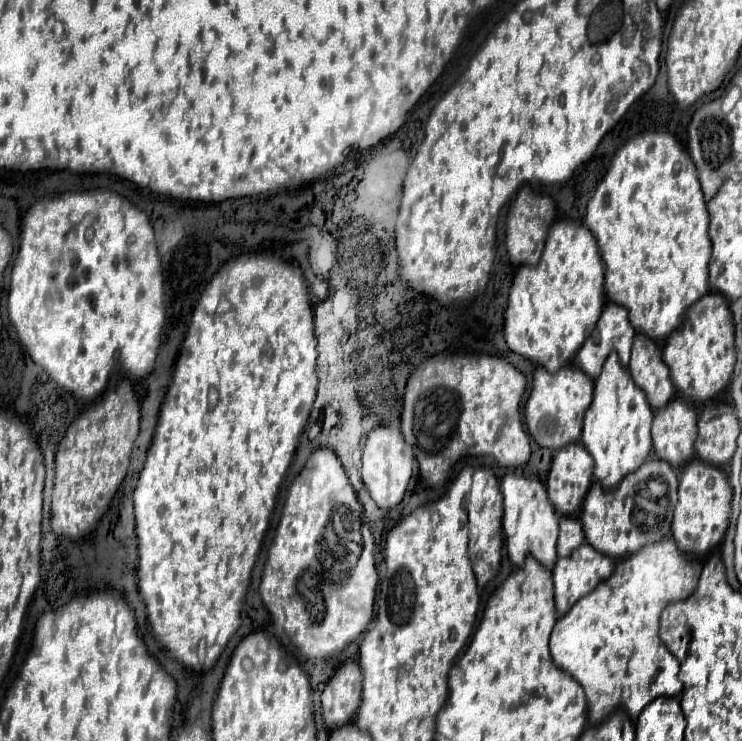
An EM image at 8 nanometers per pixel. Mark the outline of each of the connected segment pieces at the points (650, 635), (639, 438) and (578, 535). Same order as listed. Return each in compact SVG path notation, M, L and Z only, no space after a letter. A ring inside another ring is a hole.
M664 536L660 542L648 544L644 546L644 550L638 550L636 554L620 560L610 578L600 582L590 594L580 598L580 602L576 602L572 610L568 610L568 614L558 618L550 636L550 654L556 666L572 674L572 678L576 678L582 684L592 724L602 722L612 710L624 710L634 722L648 702L660 696L680 694L680 664L676 662L676 658L672 658L670 650L660 642L658 618L668 602L684 600L688 598L688 594L692 594L700 570L700 560L682 554L676 546L676 540L672 536Z
M612 352L606 358L600 376L594 380L594 398L586 410L582 428L582 444L594 458L594 478L604 490L616 488L626 474L636 470L650 456L652 418L654 414L646 394L632 382L628 368L622 366L616 352Z
M564 516L560 520L560 538L556 546L558 558L566 558L582 542L584 542L584 530L578 516Z

